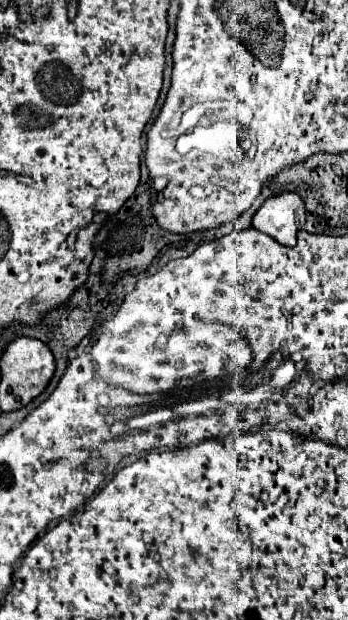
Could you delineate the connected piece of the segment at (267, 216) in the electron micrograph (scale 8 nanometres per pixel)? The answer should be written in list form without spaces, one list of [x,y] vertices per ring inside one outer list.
[[[295,193],[269,197],[253,217],[253,227],[285,247],[295,247],[297,231],[305,225],[305,205]]]

